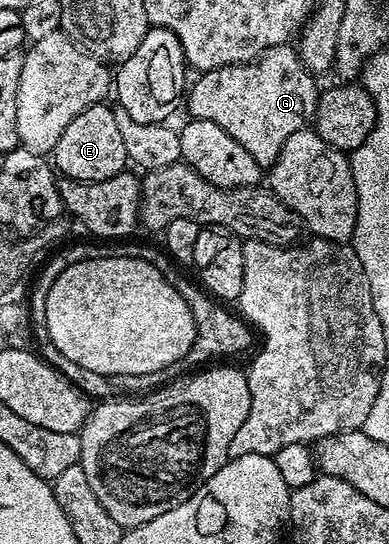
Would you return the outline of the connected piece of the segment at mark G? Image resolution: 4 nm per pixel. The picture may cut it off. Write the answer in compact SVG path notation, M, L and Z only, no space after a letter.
M295 46L269 47L259 59L251 63L235 63L210 69L197 74L195 78L186 91L187 114L194 119L222 125L222 129L226 129L226 133L230 133L230 137L234 137L234 141L246 149L246 153L253 155L261 169L271 169L274 161L278 161L278 153L282 153L282 145L286 145L294 133L305 130L315 120L321 88L316 87L317 76L304 68L300 52Z

